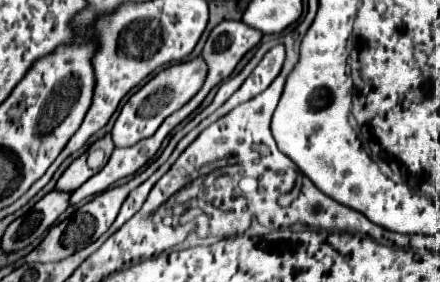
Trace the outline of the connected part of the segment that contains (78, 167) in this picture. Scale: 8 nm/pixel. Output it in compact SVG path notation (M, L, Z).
M88 153L80 155L78 159L74 159L74 161L70 163L70 167L68 167L68 169L62 173L62 177L58 179L56 191L60 191L60 193L72 193L72 191L76 191L82 183L86 183L86 181L96 173L96 169L90 169L90 167L86 165L86 157L88 157Z

